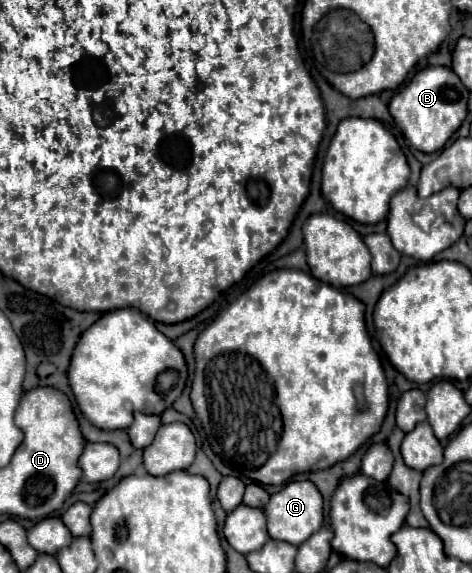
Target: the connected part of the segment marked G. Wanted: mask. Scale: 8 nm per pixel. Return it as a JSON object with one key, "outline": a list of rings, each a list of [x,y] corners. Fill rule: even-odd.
{"outline":[[[309,480],[289,482],[285,484],[283,490],[271,496],[269,504],[265,506],[265,516],[267,516],[267,532],[273,540],[283,540],[299,546],[303,544],[303,540],[307,540],[307,536],[311,536],[323,526],[323,498],[317,486]]]}

